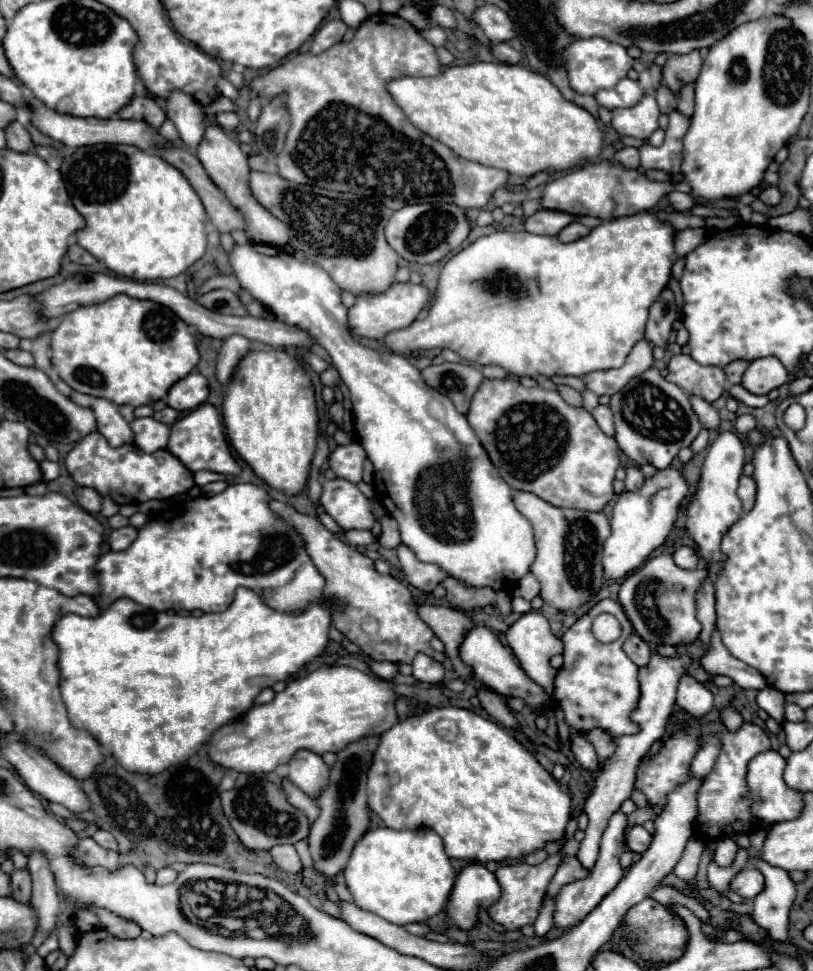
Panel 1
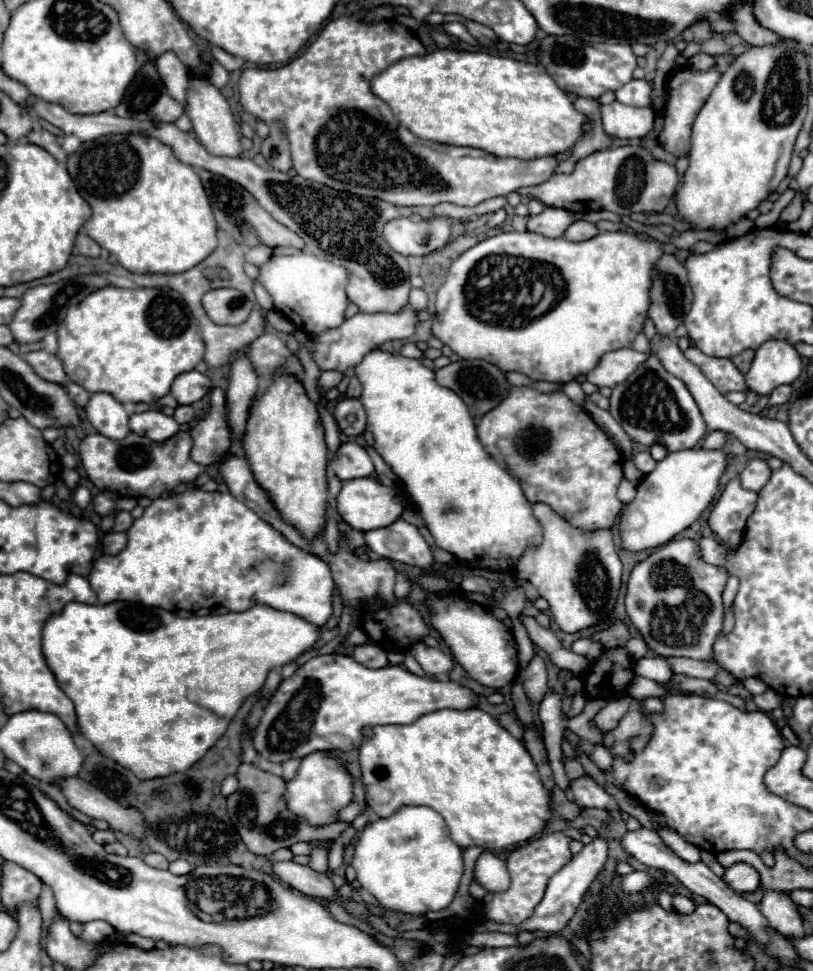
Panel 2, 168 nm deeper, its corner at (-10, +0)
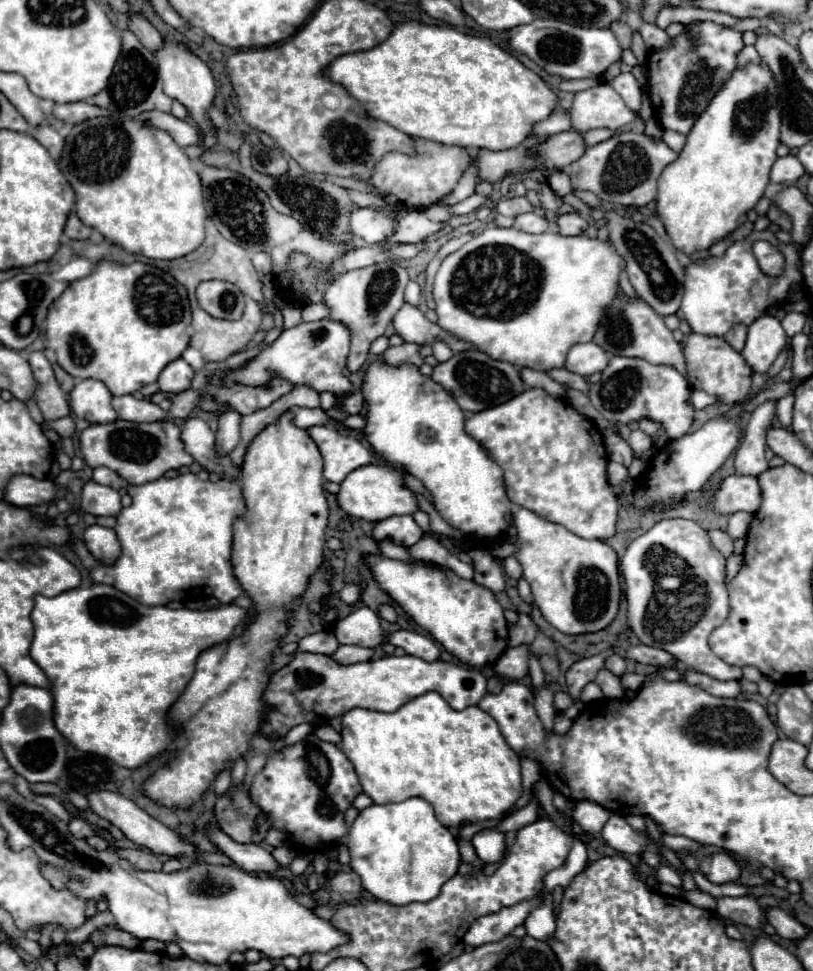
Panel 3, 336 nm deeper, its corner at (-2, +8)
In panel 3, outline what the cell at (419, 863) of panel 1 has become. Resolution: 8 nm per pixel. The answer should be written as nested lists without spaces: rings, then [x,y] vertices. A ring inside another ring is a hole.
[[[408,798],[404,802],[390,802],[382,806],[372,804],[364,808],[354,820],[350,834],[346,836],[346,846],[350,852],[350,868],[360,876],[362,888],[366,888],[378,900],[394,906],[434,900],[440,894],[442,884],[458,872],[460,864],[460,850],[456,838],[436,820],[434,808],[424,798]]]

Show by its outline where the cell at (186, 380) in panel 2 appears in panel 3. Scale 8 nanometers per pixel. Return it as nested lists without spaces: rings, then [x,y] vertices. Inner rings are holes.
[[[178,358],[162,370],[162,374],[158,378],[158,386],[162,392],[178,394],[178,392],[184,392],[190,388],[192,378],[194,378],[192,366],[188,362],[184,362],[182,358]]]

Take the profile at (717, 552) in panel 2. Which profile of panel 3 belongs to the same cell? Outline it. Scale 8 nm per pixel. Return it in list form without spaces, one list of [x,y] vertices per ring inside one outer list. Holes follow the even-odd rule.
[[[708,530],[708,536],[710,536],[712,546],[718,552],[722,552],[726,558],[732,554],[732,538],[726,532],[722,532],[722,530]]]

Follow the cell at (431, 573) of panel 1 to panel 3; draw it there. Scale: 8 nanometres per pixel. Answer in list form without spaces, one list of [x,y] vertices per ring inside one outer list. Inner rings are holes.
[[[390,516],[386,520],[380,520],[370,538],[374,542],[382,542],[382,540],[392,540],[396,546],[404,546],[404,548],[410,548],[414,546],[420,538],[424,536],[422,528],[414,522],[412,516]]]

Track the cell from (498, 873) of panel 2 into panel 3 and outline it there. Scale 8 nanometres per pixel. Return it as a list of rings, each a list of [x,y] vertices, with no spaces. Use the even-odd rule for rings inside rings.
[[[482,830],[472,838],[472,846],[484,864],[496,864],[504,856],[504,834],[496,830]]]

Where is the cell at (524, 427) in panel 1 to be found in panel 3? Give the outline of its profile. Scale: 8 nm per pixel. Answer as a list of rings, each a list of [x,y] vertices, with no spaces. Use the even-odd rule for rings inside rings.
[[[528,388],[526,392],[514,396],[514,400],[476,412],[472,418],[466,420],[466,432],[488,450],[494,462],[512,470],[512,476],[504,476],[504,482],[508,498],[514,504],[528,508],[550,522],[562,524],[580,538],[606,540],[614,536],[618,498],[610,490],[606,478],[608,454],[604,448],[604,438],[598,426],[586,416],[582,416],[576,408],[572,408],[568,400],[554,398],[542,388]]]

